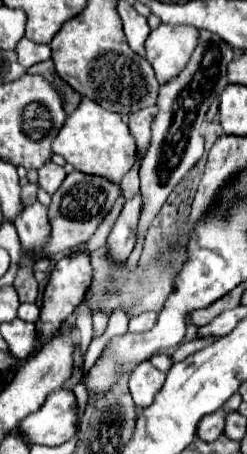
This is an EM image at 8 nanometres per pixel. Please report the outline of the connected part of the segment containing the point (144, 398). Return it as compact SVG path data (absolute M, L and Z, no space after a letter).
M150 361L140 363L128 381L128 389L132 393L132 399L138 407L148 407L152 405L152 397L156 397L156 393L162 389L166 379L166 373L160 373L158 369L154 369L154 365Z

